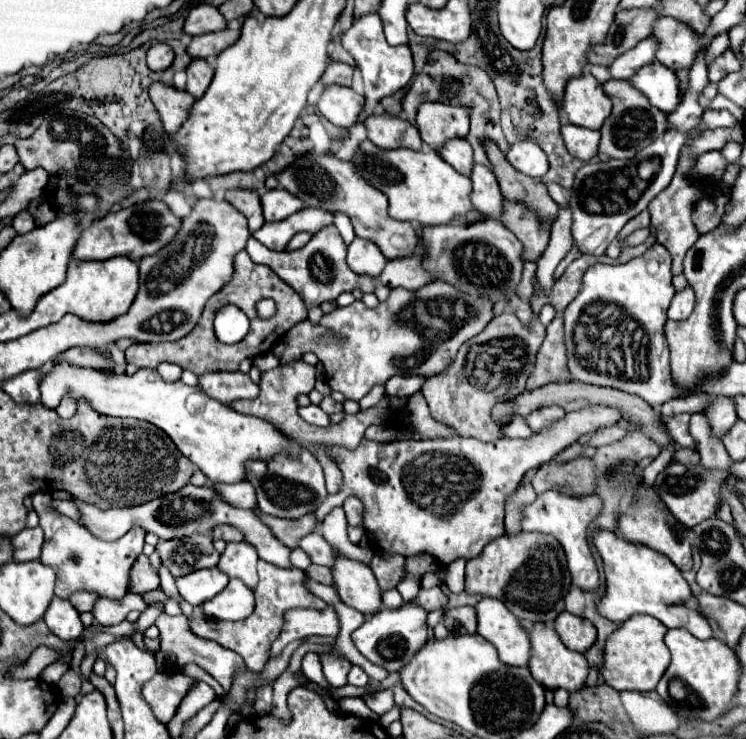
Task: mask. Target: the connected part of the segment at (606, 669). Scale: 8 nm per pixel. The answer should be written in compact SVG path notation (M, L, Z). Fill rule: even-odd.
M634 615L628 621L624 621L606 641L606 653L604 653L604 665L602 675L606 679L606 685L614 687L616 691L654 691L660 677L664 675L664 669L668 669L668 647L664 645L664 633L666 625L660 623L656 617L650 615Z

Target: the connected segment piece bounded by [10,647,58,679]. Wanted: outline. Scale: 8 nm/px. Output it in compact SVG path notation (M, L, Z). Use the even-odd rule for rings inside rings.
M38 647L26 662L13 668L10 676L14 679L37 679L46 665L50 665L56 659L56 651L48 647Z

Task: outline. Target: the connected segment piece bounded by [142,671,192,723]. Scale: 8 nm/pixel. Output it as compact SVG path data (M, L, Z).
M178 671L172 675L156 675L152 681L148 681L142 687L144 699L150 703L152 711L156 713L156 719L160 723L168 723L170 717L176 713L176 707L180 705L182 697L190 689L192 679L182 677Z

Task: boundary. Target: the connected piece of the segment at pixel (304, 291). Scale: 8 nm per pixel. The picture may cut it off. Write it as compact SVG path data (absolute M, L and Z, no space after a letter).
M334 225L324 227L322 231L318 231L302 249L298 251L284 251L284 253L276 253L272 249L268 249L266 245L260 245L260 241L256 241L254 237L250 237L246 251L250 255L250 259L254 263L260 265L268 265L280 279L284 279L294 291L298 291L298 295L304 299L306 309L318 307L324 301L334 301L338 299L340 293L344 291L354 291L360 289L362 293L370 293L374 291L374 283L372 277L366 275L356 275L348 265L346 265L346 243L342 241L338 229Z

